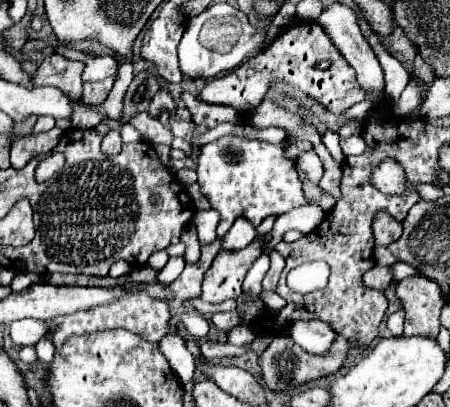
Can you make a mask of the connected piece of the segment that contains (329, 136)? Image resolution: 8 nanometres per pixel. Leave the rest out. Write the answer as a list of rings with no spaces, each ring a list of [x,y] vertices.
[[[327,132],[323,136],[324,145],[328,148],[331,156],[333,159],[341,164],[345,158],[344,154],[342,153],[340,144],[339,144],[339,136],[336,132]]]

